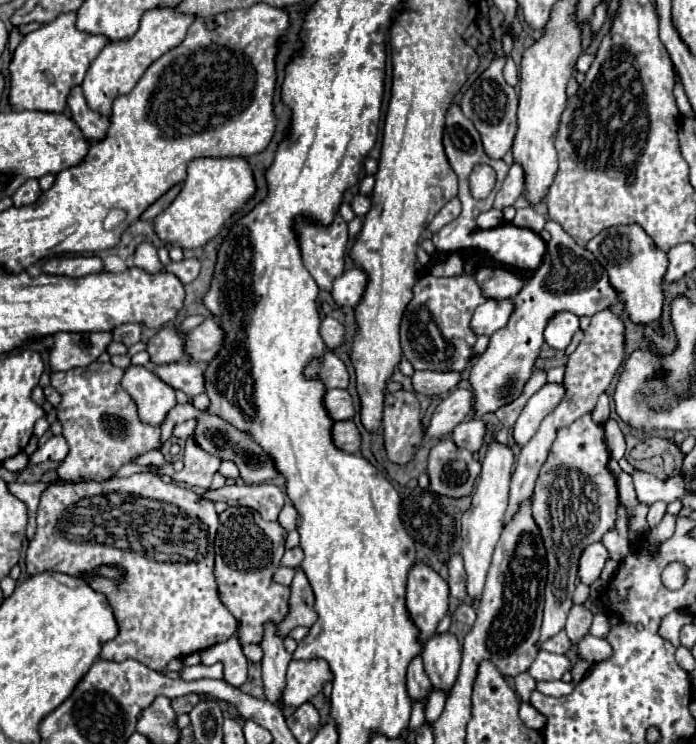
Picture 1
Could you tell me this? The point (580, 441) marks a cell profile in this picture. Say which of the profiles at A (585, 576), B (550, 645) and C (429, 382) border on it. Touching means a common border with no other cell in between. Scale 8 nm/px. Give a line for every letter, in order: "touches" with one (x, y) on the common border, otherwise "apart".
A: touches (581, 555)
B: touches (551, 636)
C: apart

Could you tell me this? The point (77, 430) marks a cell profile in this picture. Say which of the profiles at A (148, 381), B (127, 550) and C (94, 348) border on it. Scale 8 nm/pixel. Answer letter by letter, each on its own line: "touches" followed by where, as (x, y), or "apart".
A: touches (135, 402)
B: touches (87, 480)
C: touches (73, 367)

